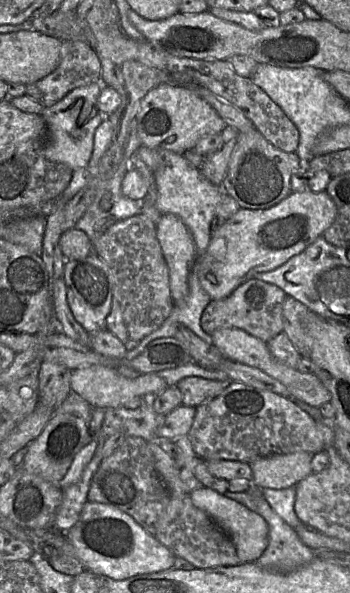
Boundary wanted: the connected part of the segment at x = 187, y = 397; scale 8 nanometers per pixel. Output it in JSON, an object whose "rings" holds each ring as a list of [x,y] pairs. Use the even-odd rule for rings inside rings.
{"rings":[[[198,376],[181,379],[176,387],[182,393],[182,405],[198,407],[199,405],[219,396],[230,384],[228,381],[215,381]]]}

